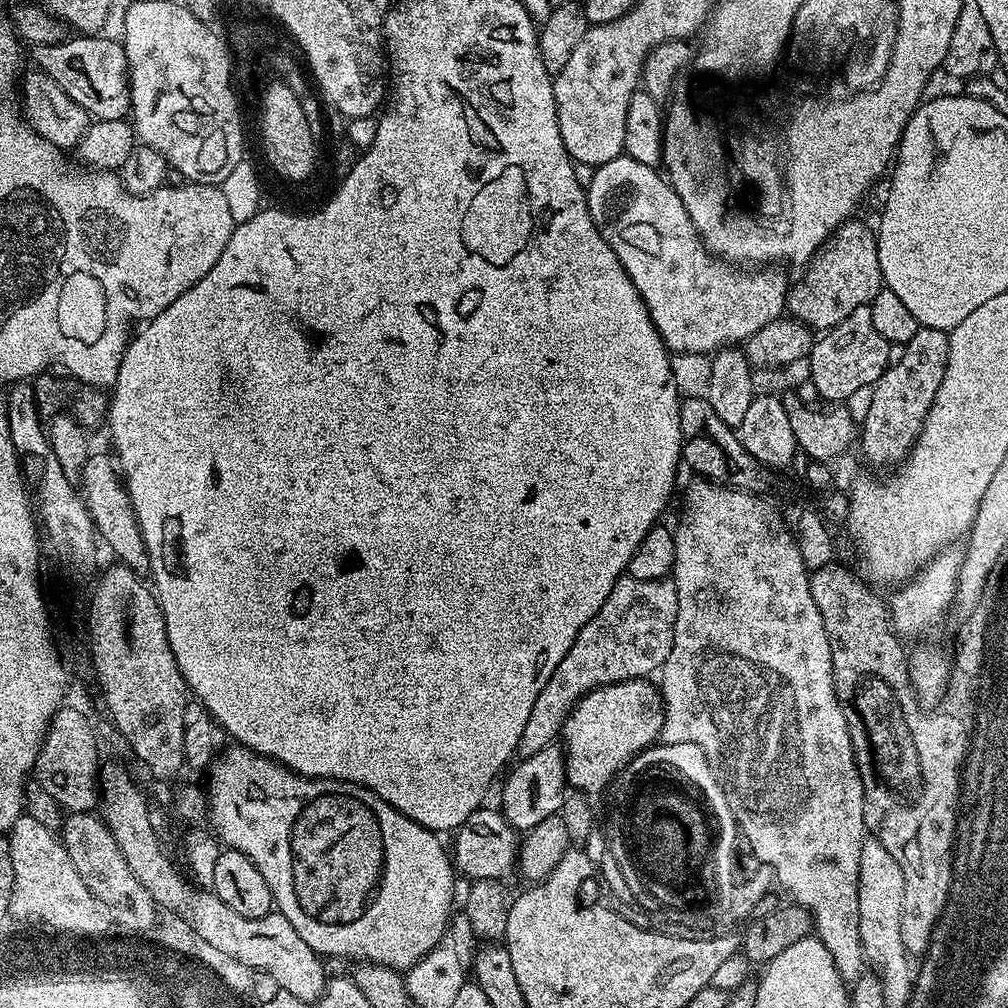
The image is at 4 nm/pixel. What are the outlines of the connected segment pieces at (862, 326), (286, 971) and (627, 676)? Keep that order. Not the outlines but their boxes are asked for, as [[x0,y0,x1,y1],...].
[[808,306,890,401],[96,736,326,1002],[516,574,678,758]]

